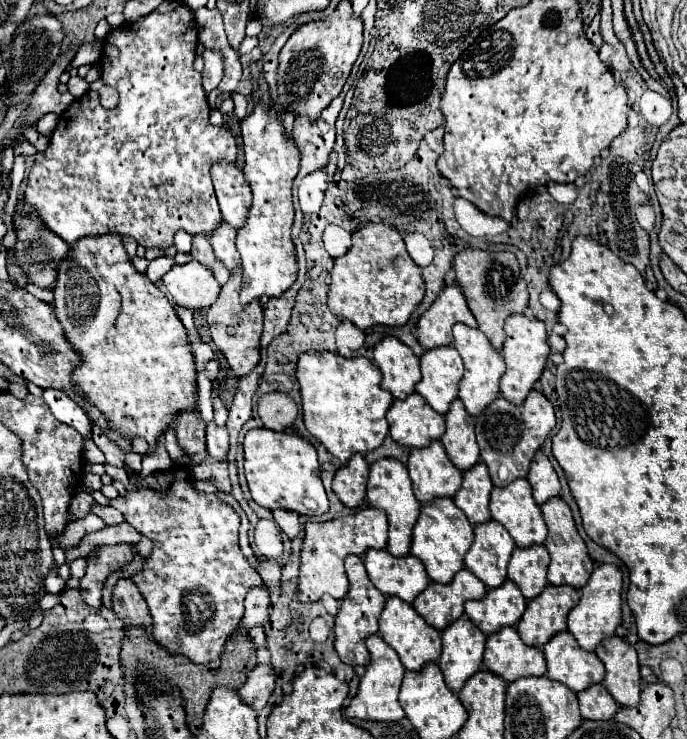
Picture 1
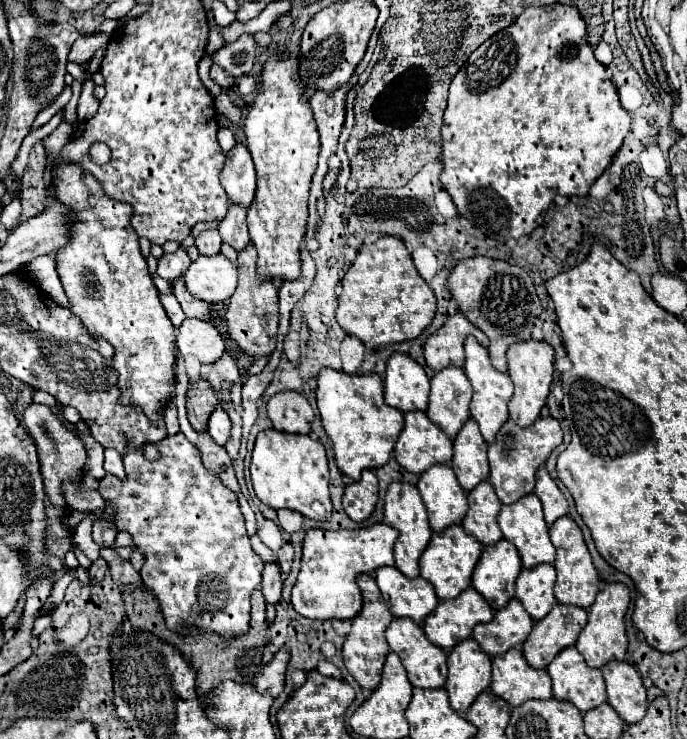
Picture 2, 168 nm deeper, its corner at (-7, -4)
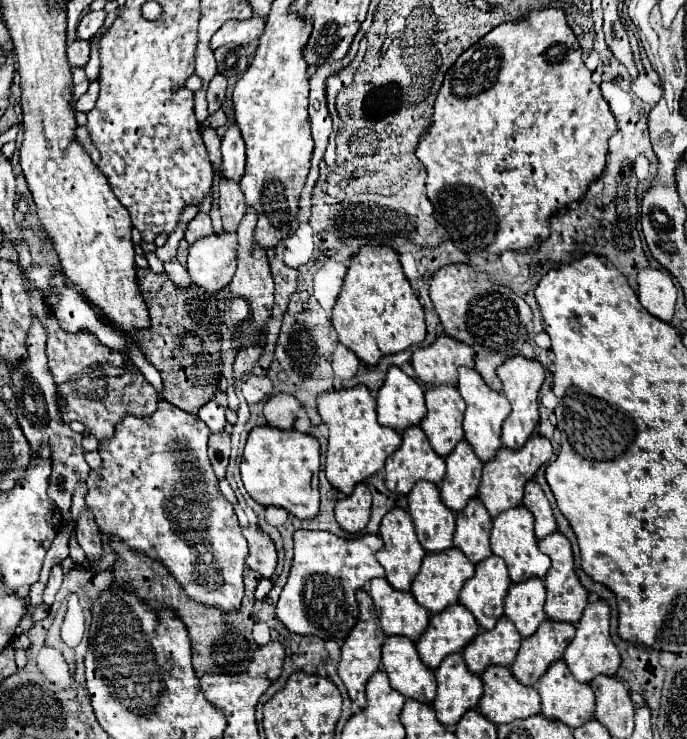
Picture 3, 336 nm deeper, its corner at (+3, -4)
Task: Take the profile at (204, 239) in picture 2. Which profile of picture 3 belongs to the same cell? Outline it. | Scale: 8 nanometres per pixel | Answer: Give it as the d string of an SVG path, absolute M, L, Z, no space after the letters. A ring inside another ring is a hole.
M199 213L199 215L189 223L189 227L187 227L187 231L185 231L185 239L187 239L187 243L195 243L197 239L209 235L211 231L213 231L213 225L211 225L209 213Z

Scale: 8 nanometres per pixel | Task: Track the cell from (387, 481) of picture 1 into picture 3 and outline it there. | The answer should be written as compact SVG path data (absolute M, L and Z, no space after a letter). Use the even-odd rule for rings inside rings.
M391 509L385 517L383 517L383 523L381 523L381 539L383 539L383 549L377 553L377 561L383 565L385 573L387 573L387 581L393 589L397 591L409 591L411 589L411 583L415 579L415 575L419 573L421 569L421 561L425 557L425 551L423 547L419 545L417 541L417 535L415 535L415 527L413 527L413 521L411 521L411 515L403 509Z

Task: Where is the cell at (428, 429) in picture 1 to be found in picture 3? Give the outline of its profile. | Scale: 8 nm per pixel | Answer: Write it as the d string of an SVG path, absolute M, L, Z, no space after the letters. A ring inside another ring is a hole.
M421 427L403 433L401 447L385 463L385 485L391 493L407 495L417 481L439 485L445 477L445 459L439 457Z

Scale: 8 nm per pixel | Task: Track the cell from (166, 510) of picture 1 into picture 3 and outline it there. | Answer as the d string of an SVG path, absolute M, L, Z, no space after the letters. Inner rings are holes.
M159 401L157 411L153 415L149 415L149 419L145 417L135 417L135 415L123 415L121 423L115 427L115 433L111 439L105 439L105 443L99 447L103 465L97 469L91 469L89 477L87 477L87 485L89 485L89 493L87 493L87 507L95 513L95 521L101 529L101 533L105 533L107 537L117 535L125 545L147 553L151 559L161 561L169 573L173 573L173 577L183 585L185 593L195 599L201 601L205 605L217 605L219 609L223 609L225 613L229 611L237 611L241 607L241 599L243 599L243 573L245 573L245 557L247 557L247 541L241 535L241 527L237 521L237 515L233 511L233 505L223 497L221 489L219 489L219 479L215 477L209 457L207 457L207 439L209 439L209 429L205 427L205 423L197 417L197 415L189 415L185 411L181 411L179 407L173 407L167 401Z

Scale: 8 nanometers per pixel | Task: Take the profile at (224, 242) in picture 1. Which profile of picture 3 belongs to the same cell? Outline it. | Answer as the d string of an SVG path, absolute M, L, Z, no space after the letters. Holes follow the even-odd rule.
M221 177L221 181L219 181L219 209L221 209L221 217L223 217L223 229L237 231L237 225L245 213L245 201L241 199L239 183L229 183L229 179Z

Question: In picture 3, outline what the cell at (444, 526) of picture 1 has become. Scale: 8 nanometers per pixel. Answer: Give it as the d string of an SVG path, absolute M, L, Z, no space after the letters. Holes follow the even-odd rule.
M451 547L441 553L427 553L421 571L411 585L411 595L421 607L429 609L429 613L441 613L445 607L457 603L461 587L465 585L467 579L473 577L473 573L475 573L475 565L469 563L469 559L465 559L465 555L457 551L457 547Z

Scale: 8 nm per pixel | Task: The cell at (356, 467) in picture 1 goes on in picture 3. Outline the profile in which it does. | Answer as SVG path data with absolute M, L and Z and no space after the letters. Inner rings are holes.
M359 483L349 497L337 501L335 517L339 527L347 533L359 533L365 529L371 517L371 493L365 483Z

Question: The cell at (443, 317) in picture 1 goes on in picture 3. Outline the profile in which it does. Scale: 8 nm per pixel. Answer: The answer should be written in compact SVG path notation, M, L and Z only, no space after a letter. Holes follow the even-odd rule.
M441 335L433 345L417 349L411 357L411 365L415 369L417 379L427 385L457 385L457 369L461 365L473 367L473 351L465 343L459 343L449 335Z

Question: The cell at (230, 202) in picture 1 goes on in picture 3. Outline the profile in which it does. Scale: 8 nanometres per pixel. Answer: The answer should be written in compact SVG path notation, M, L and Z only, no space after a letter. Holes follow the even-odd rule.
M233 123L223 139L221 139L221 153L223 153L223 177L241 181L245 169L245 143L241 139L241 131L237 123Z

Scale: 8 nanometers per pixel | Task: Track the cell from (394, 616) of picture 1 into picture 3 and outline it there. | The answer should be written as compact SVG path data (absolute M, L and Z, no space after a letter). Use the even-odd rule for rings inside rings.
M387 637L381 665L389 683L403 697L427 705L435 699L435 673L421 663L413 641L405 637Z

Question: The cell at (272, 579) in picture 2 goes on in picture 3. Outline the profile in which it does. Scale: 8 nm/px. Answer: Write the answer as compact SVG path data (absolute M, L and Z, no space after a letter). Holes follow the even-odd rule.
M245 527L243 535L249 543L249 555L247 555L247 565L255 569L261 577L271 577L277 565L277 549L275 543L271 541L269 535L265 535L261 529Z

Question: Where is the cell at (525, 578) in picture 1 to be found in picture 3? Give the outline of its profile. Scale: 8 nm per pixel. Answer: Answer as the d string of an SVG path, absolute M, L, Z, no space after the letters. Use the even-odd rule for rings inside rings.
M533 577L523 583L513 583L505 597L505 617L513 621L515 629L523 639L531 637L537 627L547 619L543 611L545 585L541 579Z

